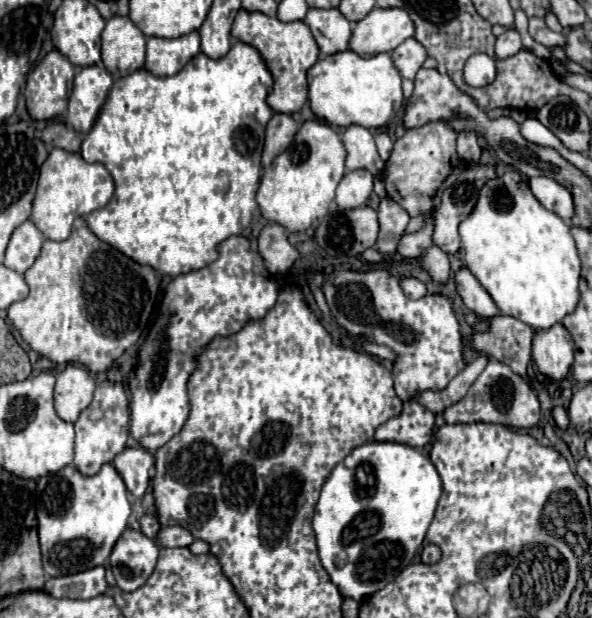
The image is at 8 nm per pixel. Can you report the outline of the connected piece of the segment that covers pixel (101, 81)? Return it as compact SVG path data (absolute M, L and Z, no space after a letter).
M102 65L82 67L74 77L74 89L68 99L66 123L70 123L78 133L88 133L114 79Z

